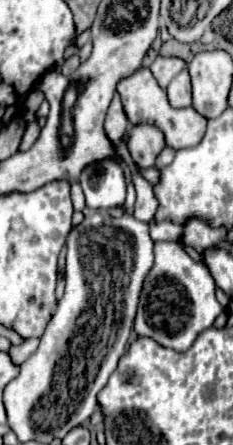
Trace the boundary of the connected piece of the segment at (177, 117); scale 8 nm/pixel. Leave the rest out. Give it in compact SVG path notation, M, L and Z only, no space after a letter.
M141 66L133 76L123 76L121 82L117 84L117 90L119 90L119 96L123 100L123 108L125 108L129 122L131 124L155 124L155 126L159 126L165 134L167 146L171 146L173 150L197 146L197 142L201 142L201 138L205 136L207 118L203 114L199 114L193 106L171 108L167 96L163 94L163 88L159 88L159 84L153 78L149 68Z

